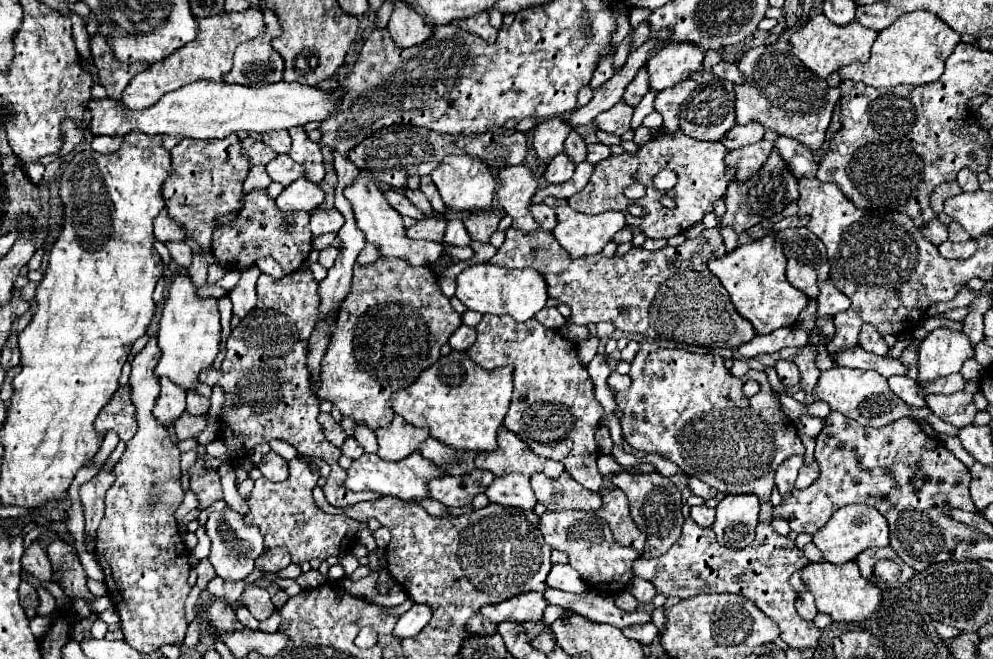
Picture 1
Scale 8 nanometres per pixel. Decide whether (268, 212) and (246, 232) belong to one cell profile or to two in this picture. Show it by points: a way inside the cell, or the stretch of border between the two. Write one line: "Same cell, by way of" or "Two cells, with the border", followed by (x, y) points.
Same cell, by way of (269, 231), (259, 235)

